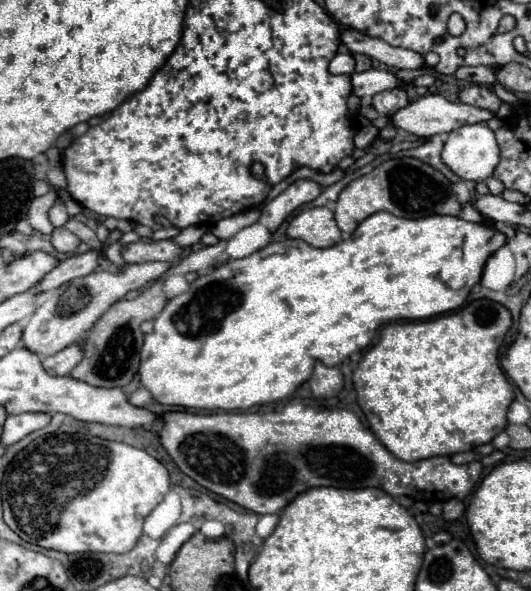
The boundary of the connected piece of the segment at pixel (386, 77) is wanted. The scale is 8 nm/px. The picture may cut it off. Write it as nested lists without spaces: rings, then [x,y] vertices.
[[[376,68],[362,72],[362,74],[354,72],[350,78],[352,78],[352,94],[358,98],[374,96],[382,90],[390,90],[390,88],[400,86],[400,80],[394,74],[390,74],[386,70],[376,70]]]

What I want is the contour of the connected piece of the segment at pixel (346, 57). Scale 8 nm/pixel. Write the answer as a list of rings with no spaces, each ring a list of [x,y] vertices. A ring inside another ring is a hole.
[[[336,54],[332,60],[330,60],[330,66],[328,70],[332,74],[352,74],[354,72],[354,60],[350,54]]]

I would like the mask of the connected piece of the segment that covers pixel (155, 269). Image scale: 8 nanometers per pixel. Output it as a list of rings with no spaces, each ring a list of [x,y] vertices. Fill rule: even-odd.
[[[144,262],[144,264],[128,264],[126,268],[120,268],[118,272],[92,272],[88,276],[70,280],[68,284],[62,284],[60,288],[54,288],[52,292],[44,294],[40,300],[40,306],[32,314],[28,326],[22,334],[22,346],[28,348],[34,354],[40,356],[52,356],[66,346],[78,342],[88,328],[118,300],[122,300],[130,290],[140,290],[148,282],[158,280],[164,272],[172,268],[170,262]]]

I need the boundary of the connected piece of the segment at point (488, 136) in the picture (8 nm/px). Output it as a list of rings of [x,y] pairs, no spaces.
[[[468,124],[450,132],[442,160],[462,180],[486,180],[500,162],[500,148],[486,124]]]

